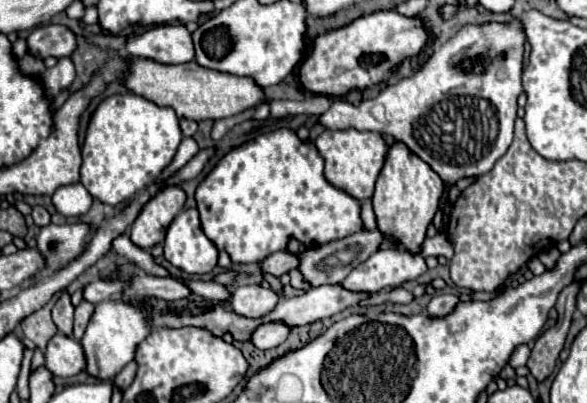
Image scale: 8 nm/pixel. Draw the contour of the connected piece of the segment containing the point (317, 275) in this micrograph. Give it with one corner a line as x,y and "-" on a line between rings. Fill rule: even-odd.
379,228
375,230
359,230
355,234
349,234
341,240
335,240
335,242
329,242
325,246
319,246
317,250
309,250
305,252
305,260
301,260
301,272
305,276
305,280
311,284
311,286
323,286
323,284
341,284
347,274
361,262
365,262
373,252
379,250
379,246
385,242
387,238
379,232

